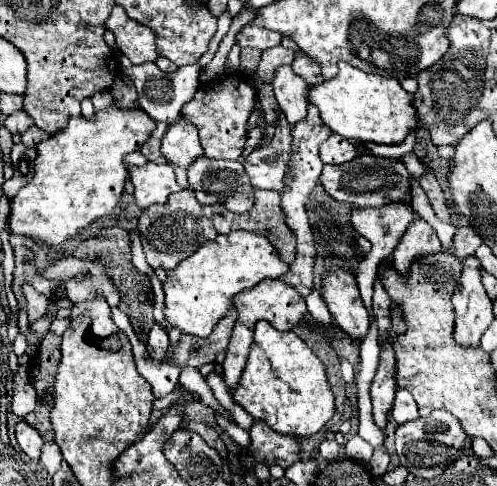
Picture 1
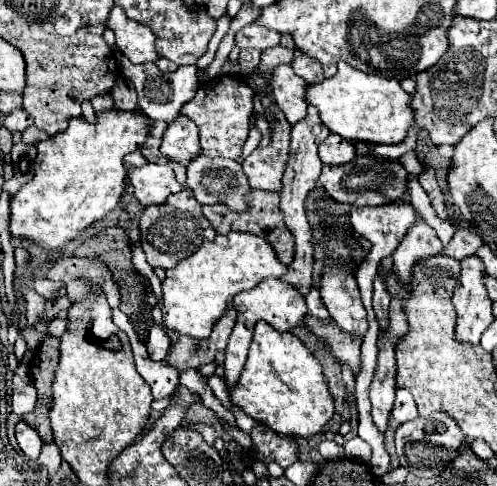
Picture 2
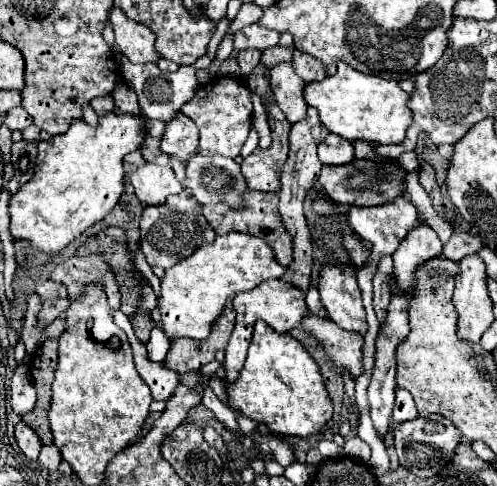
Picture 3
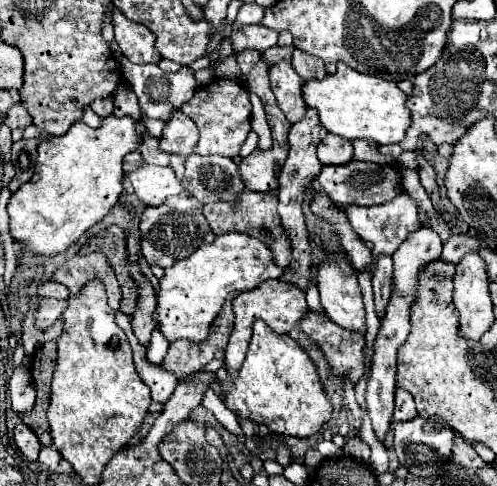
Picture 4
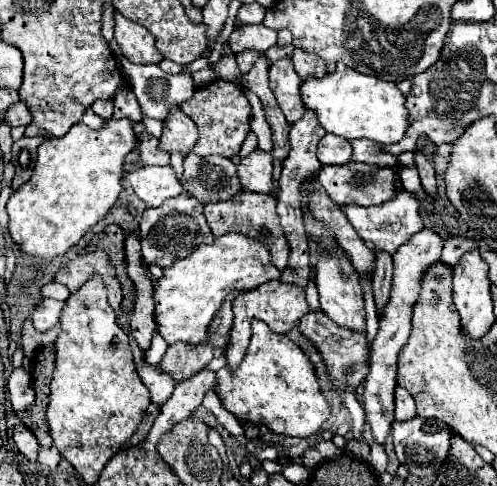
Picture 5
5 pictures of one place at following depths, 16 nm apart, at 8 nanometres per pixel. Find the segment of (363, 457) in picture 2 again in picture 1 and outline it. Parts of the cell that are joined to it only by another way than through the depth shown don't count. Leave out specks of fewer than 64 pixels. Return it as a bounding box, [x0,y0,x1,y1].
[345,434,374,464]

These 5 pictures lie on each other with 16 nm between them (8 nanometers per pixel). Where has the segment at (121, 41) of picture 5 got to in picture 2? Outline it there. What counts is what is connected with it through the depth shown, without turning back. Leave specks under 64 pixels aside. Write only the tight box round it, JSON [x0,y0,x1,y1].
[106,6,158,64]

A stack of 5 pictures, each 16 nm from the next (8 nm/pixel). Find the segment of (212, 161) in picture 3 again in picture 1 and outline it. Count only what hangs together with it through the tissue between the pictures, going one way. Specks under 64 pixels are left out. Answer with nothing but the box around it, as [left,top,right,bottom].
[188,156,254,214]

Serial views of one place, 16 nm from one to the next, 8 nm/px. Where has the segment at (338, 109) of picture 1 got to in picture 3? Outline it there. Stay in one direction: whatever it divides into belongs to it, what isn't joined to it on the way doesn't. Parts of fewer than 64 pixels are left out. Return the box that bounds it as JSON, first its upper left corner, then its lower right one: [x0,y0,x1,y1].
[306,62,412,144]

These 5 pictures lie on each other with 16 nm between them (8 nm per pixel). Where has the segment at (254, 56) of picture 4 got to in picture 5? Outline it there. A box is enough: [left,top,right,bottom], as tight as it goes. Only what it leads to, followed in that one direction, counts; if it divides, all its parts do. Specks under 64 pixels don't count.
[236,50,260,74]

